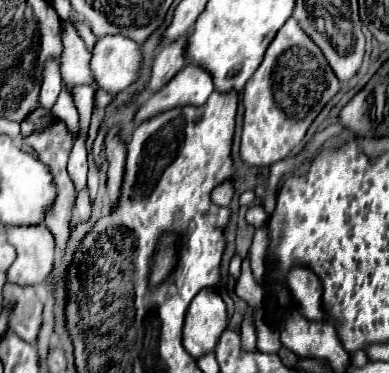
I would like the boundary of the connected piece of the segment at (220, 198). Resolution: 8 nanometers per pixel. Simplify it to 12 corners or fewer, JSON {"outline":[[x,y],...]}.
{"outline":[[226,181],[213,189],[211,199],[220,207],[228,207],[234,185]]}

